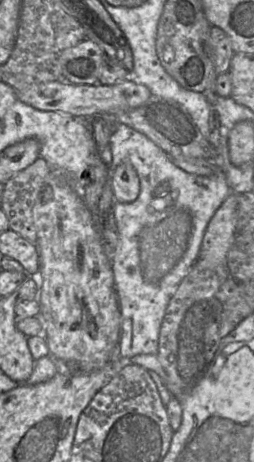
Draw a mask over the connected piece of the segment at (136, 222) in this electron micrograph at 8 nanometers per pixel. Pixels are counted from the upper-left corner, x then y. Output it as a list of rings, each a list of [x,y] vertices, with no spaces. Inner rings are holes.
[[[118,124],[115,131],[112,133],[109,141],[112,160],[111,166],[117,167],[125,162],[130,163],[136,170],[139,180],[140,180],[140,193],[137,199],[130,203],[115,203],[114,215],[117,224],[118,231],[118,251],[112,259],[112,270],[114,274],[114,285],[117,293],[117,298],[119,302],[120,312],[121,312],[121,334],[118,343],[118,356],[124,360],[129,360],[132,364],[143,367],[148,371],[154,371],[162,375],[165,380],[165,373],[156,355],[158,350],[159,334],[161,325],[166,313],[167,306],[170,299],[174,295],[178,286],[182,280],[190,273],[194,265],[196,264],[201,249],[203,237],[208,226],[209,221],[217,211],[217,209],[222,205],[225,199],[231,194],[232,189],[229,187],[224,171],[220,170],[210,176],[197,176],[188,173],[178,167],[172,161],[172,158],[165,153],[159,146],[157,146],[152,140],[150,140],[143,133],[127,126],[124,124]]]

